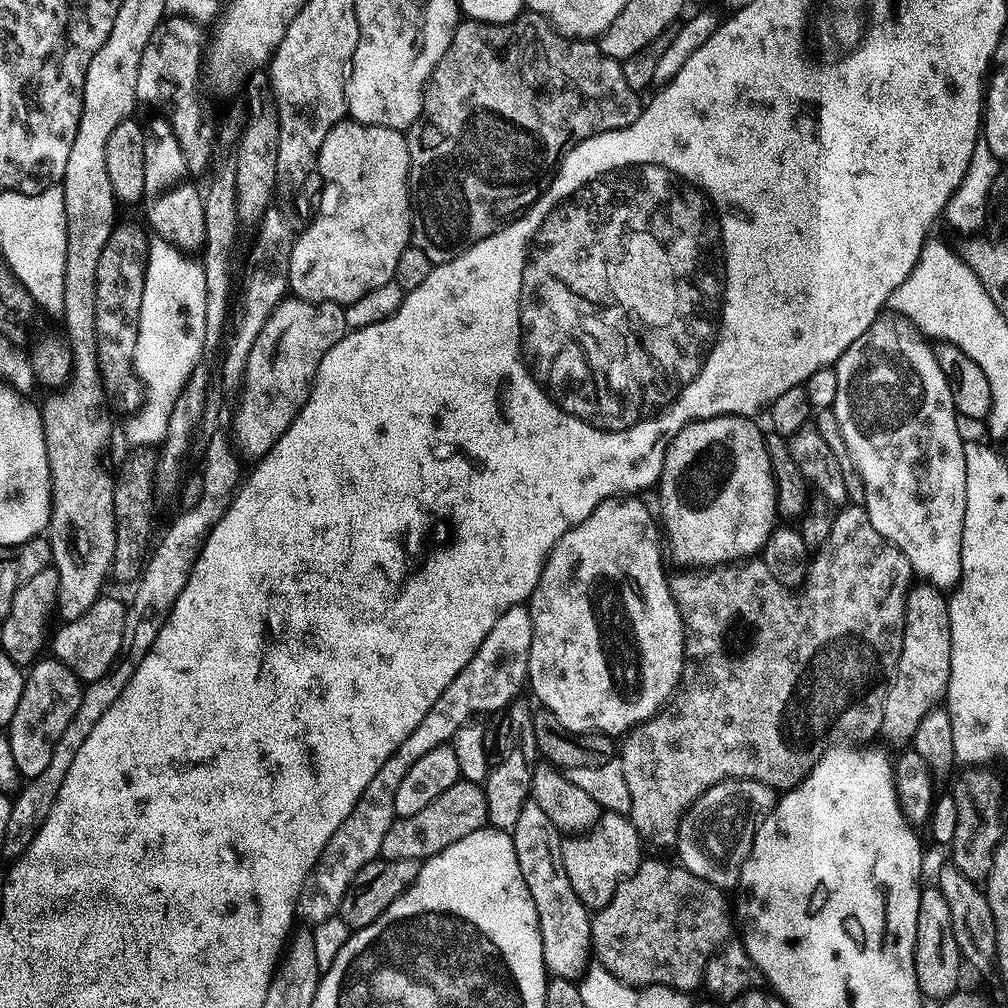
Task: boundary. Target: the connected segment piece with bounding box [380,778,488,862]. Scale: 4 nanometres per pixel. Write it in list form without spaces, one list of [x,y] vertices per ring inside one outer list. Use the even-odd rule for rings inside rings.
[[[463,778],[454,782],[450,790],[442,790],[430,806],[418,810],[418,814],[397,816],[396,821],[386,830],[386,838],[382,838],[380,856],[386,860],[429,860],[434,854],[446,850],[446,846],[458,842],[458,838],[466,838],[466,834],[474,834],[474,830],[488,824],[486,810],[486,794],[481,785]]]

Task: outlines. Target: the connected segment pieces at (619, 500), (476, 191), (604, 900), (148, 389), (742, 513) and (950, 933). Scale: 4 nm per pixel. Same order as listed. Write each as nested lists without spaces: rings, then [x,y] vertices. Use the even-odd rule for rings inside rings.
[[[617,494],[611,500],[604,500],[578,526],[574,526],[552,547],[552,553],[544,564],[538,586],[532,591],[530,611],[532,614],[532,641],[530,642],[530,658],[528,659],[527,687],[532,687],[534,695],[540,699],[539,707],[554,714],[562,726],[572,732],[603,732],[605,736],[613,738],[623,737],[632,731],[638,724],[655,713],[659,712],[676,690],[680,683],[680,675],[684,669],[684,623],[680,617],[678,606],[670,594],[668,576],[664,572],[664,560],[660,557],[662,552],[662,536],[658,531],[654,512],[632,494]]]
[[[525,10],[521,12],[520,15],[513,18],[513,20],[506,22],[505,24],[487,24],[481,20],[470,20],[467,18],[461,19],[460,23],[456,25],[456,29],[452,35],[452,41],[446,50],[446,54],[442,54],[442,58],[438,62],[438,66],[430,74],[428,85],[424,87],[424,101],[422,102],[420,116],[414,123],[412,123],[411,128],[407,129],[406,132],[406,139],[408,141],[408,201],[412,204],[412,214],[414,217],[411,243],[418,250],[422,250],[422,254],[426,254],[426,258],[430,258],[430,262],[433,266],[437,264],[445,264],[446,262],[450,262],[454,257],[461,256],[467,248],[474,246],[482,238],[492,235],[492,233],[495,232],[497,228],[501,227],[505,221],[523,212],[524,209],[530,207],[530,205],[535,202],[536,197],[539,196],[542,191],[542,185],[553,175],[554,169],[557,165],[559,165],[569,145],[579,144],[581,140],[585,140],[591,136],[597,136],[603,132],[609,132],[610,130],[622,130],[626,126],[630,126],[640,117],[641,107],[641,93],[630,90],[630,86],[626,83],[626,74],[622,74],[621,61],[610,58],[606,54],[602,54],[599,43],[593,42],[592,40],[577,40],[575,38],[569,39],[569,37],[561,36],[560,33],[557,32],[547,20],[543,20],[537,12],[529,12]]]
[[[604,812],[595,827],[583,834],[569,835],[563,841],[562,866],[566,866],[566,878],[570,878],[574,894],[589,910],[599,910],[614,898],[614,890],[618,890],[620,883],[638,870],[646,856],[643,850],[638,830],[627,815]]]
[[[156,238],[149,243],[142,310],[138,322],[138,342],[132,363],[132,367],[136,369],[137,381],[142,388],[144,384],[144,401],[141,402],[140,409],[124,424],[124,436],[132,446],[156,446],[163,441],[172,411],[188,385],[192,371],[201,363],[203,356],[200,355],[205,355],[206,352],[206,278],[203,267],[192,260],[195,259],[191,255],[165,240]]]
[[[711,416],[687,424],[668,443],[658,481],[658,520],[666,533],[667,551],[669,548],[673,558],[685,569],[711,570],[747,561],[763,549],[772,529],[777,527],[776,483],[768,441],[756,422],[747,416]]]
[[[921,887],[918,902],[918,934],[914,942],[914,970],[918,974],[921,996],[929,1001],[939,1002],[954,995],[961,987],[960,968],[962,969],[962,957],[958,950],[958,942],[954,942],[954,926],[946,897],[942,895],[940,888]]]

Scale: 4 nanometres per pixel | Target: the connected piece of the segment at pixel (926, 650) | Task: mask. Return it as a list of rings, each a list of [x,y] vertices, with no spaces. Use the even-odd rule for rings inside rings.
[[[923,582],[913,583],[908,590],[906,598],[906,614],[904,615],[904,633],[902,634],[902,654],[898,658],[898,666],[896,674],[892,678],[892,683],[888,685],[888,693],[886,694],[886,706],[882,706],[882,726],[879,735],[885,736],[892,744],[907,745],[913,734],[918,730],[918,726],[922,722],[922,718],[926,718],[926,714],[930,714],[932,708],[937,707],[948,695],[948,683],[950,682],[950,614],[948,613],[948,600],[945,593],[941,589],[935,588],[933,584],[925,584]]]

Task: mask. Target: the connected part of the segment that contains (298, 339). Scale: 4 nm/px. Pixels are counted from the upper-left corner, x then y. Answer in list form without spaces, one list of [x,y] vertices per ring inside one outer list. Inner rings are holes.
[[[295,298],[281,300],[270,318],[266,318],[266,326],[262,326],[262,334],[258,334],[242,373],[244,389],[240,392],[240,405],[232,420],[231,432],[241,457],[264,456],[274,442],[286,434],[300,408],[308,401],[318,362],[322,362],[326,350],[330,350],[330,346],[349,330],[344,308],[339,304],[325,300],[321,304]]]

